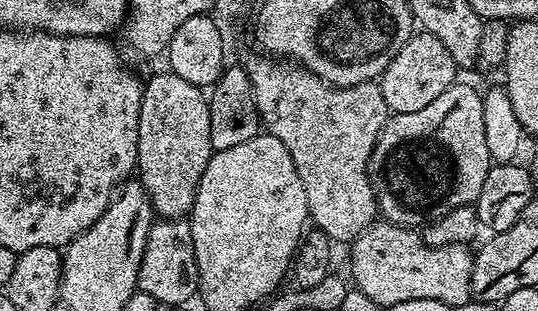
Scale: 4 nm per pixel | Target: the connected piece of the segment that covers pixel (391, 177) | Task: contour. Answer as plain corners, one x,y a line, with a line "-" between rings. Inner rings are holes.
456,82
422,110
413,110
413,114
397,112
388,119
373,146
367,176
373,186
378,215
386,223
418,229
424,222
441,218
461,206
474,205
481,194
481,186
485,186
485,174
489,174
492,163
485,142
485,114
480,89

